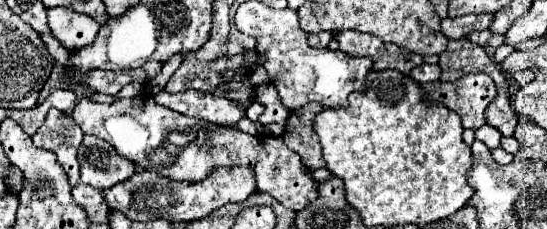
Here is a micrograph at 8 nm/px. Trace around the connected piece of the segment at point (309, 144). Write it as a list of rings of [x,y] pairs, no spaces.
[[[308,103],[306,107],[292,111],[282,135],[284,143],[302,157],[302,163],[308,169],[326,167],[326,161],[322,159],[318,135],[314,131],[314,115],[320,111],[322,111],[320,103]]]

